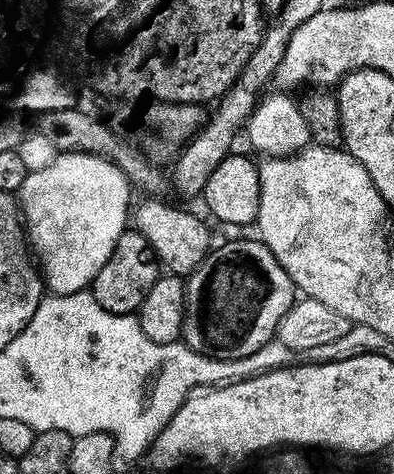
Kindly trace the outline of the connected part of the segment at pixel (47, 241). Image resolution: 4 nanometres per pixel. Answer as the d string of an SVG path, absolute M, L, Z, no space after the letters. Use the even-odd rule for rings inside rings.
M86 151L57 154L46 169L28 172L18 192L18 206L27 242L51 294L69 295L91 288L98 269L106 265L118 237L129 226L132 193L116 163Z

